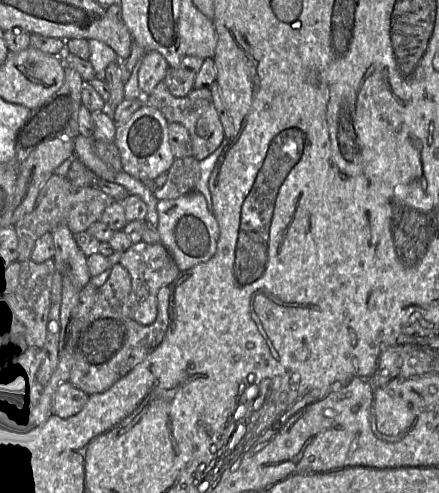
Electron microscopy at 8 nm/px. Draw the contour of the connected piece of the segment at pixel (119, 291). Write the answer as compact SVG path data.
M114 264L106 281L97 288L96 298L88 316L82 319L72 318L67 325L67 345L71 346L71 372L69 382L87 395L104 392L115 382L141 363L163 340L169 324L169 286L159 288L157 301L157 315L152 324L142 325L128 318L122 313L122 306L129 300L131 291L131 277L120 264Z

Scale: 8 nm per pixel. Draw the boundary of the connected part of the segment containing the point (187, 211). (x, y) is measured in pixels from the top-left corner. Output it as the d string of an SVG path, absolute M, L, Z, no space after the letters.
M196 189L176 199L158 200L157 231L161 244L169 251L180 272L207 262L215 253L219 226L207 207L204 196Z

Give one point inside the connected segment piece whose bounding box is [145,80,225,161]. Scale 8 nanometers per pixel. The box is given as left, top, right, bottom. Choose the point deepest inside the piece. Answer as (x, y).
(196, 112)

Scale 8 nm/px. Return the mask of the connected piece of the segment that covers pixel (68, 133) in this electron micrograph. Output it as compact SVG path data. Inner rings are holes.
M65 66L61 87L41 105L30 109L29 114L13 135L17 156L25 156L40 143L54 138L74 139L78 134L77 114L81 105L81 89L84 80L80 74Z

